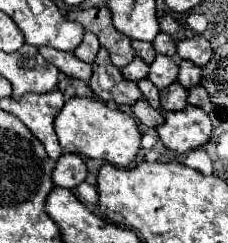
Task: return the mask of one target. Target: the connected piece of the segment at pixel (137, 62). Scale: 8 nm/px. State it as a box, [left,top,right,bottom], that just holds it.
[123,57,149,81]

